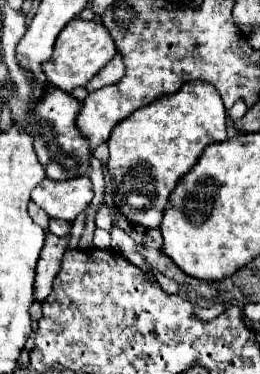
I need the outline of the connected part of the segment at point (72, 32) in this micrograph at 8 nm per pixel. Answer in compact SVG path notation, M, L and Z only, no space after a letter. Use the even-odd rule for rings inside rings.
M76 17L60 31L54 47L54 59L42 63L42 69L54 87L70 93L74 87L86 85L114 55L116 45L110 31L98 21L84 21Z

